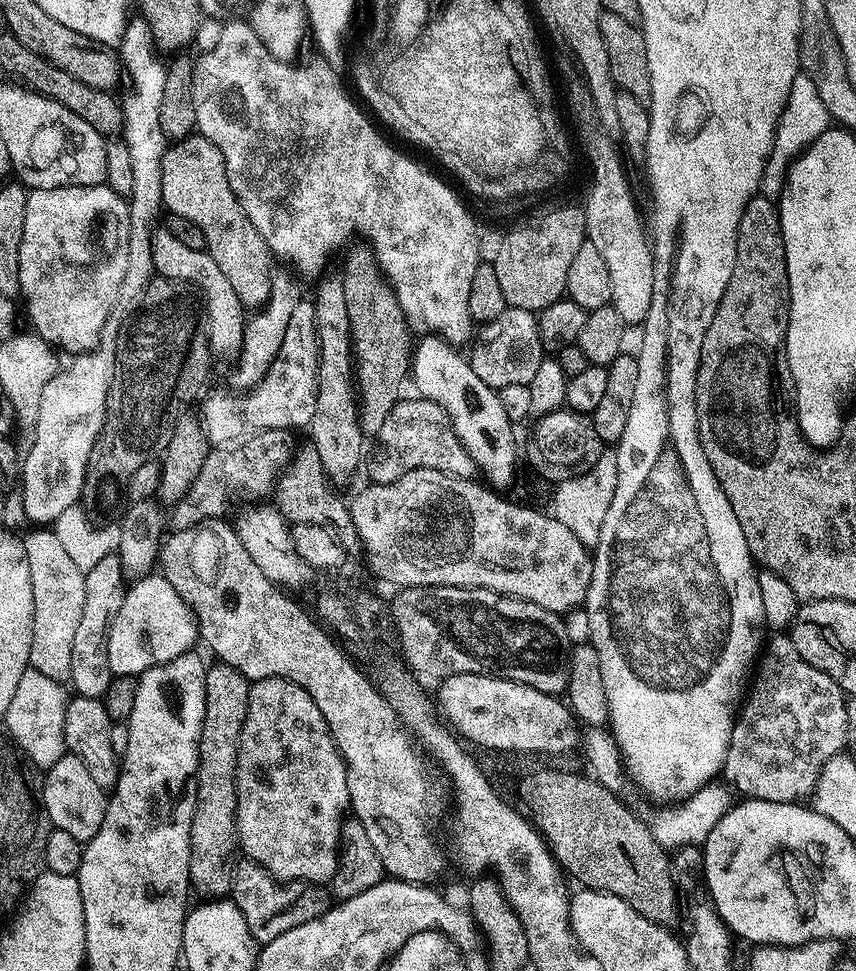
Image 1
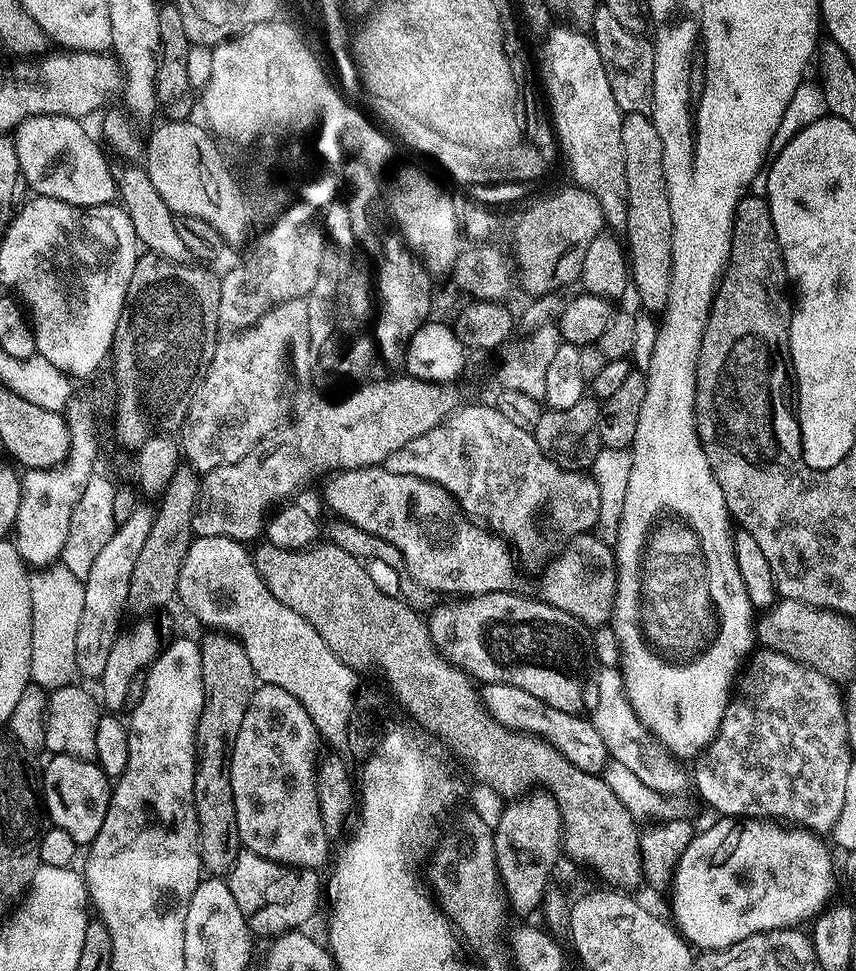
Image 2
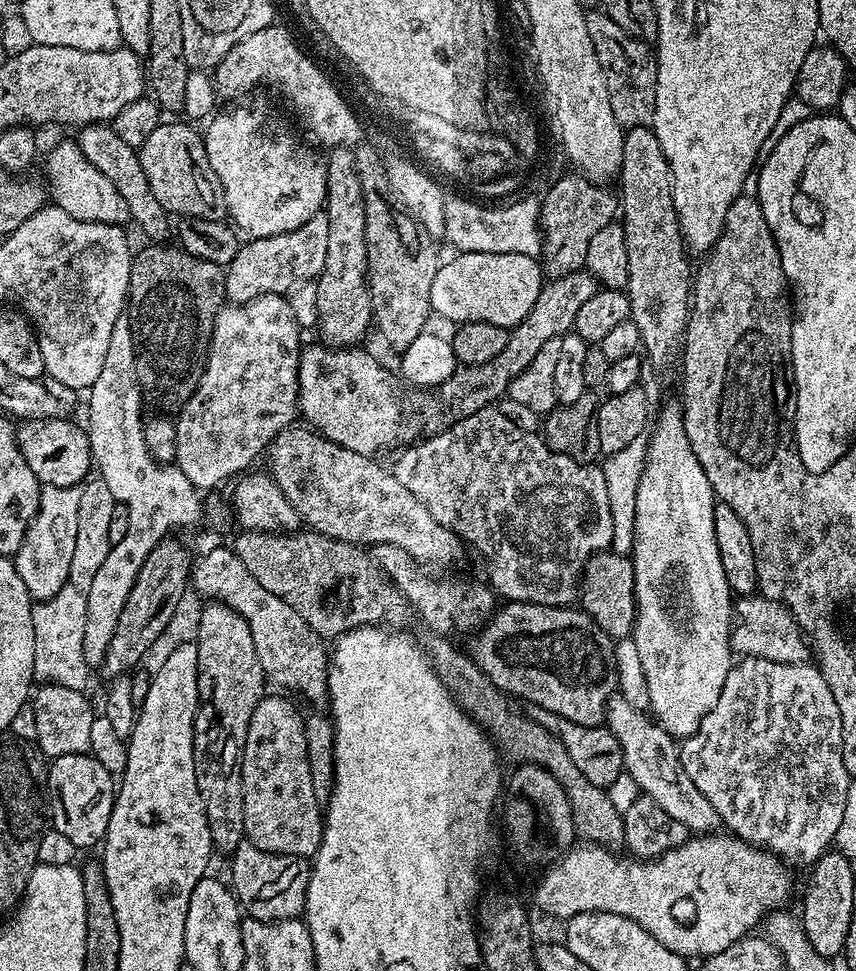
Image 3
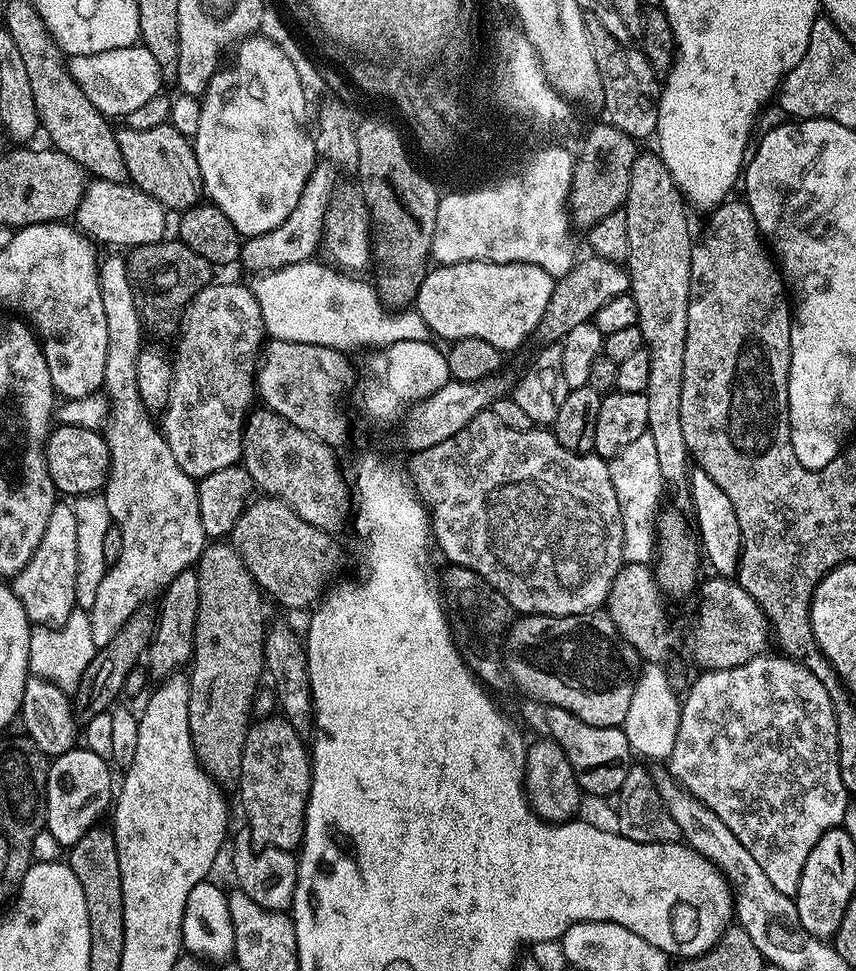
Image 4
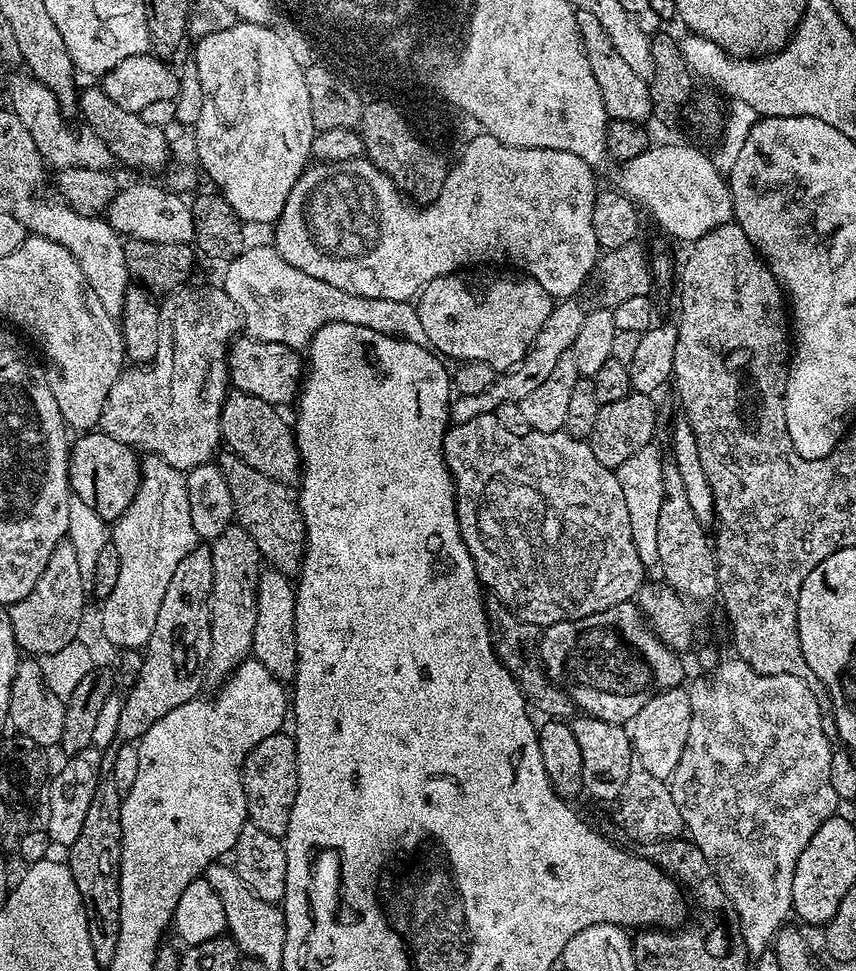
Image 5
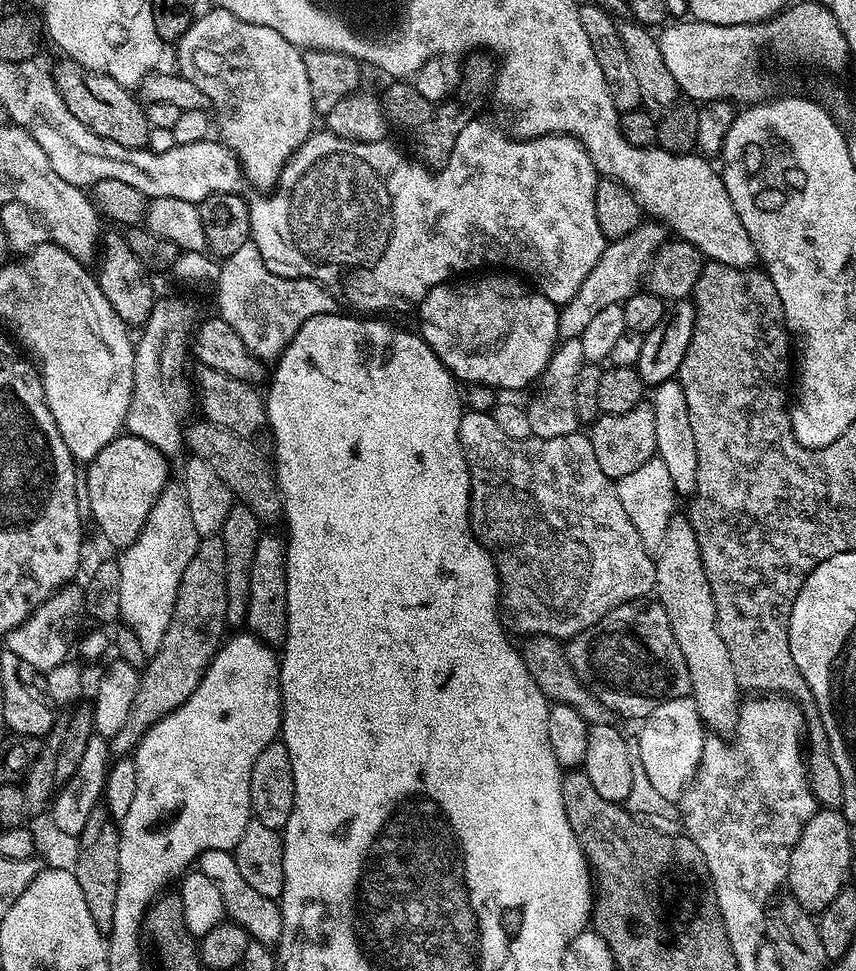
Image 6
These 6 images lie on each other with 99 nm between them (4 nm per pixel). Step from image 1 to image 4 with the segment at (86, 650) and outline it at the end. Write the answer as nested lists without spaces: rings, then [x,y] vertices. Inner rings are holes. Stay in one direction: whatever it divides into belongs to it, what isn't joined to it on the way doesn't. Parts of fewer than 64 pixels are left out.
[[[123,255],[103,257],[100,260],[100,293],[102,310],[106,310],[106,374],[103,391],[110,401],[110,419],[106,425],[106,439],[110,450],[110,470],[108,483],[102,495],[109,506],[112,524],[122,532],[122,554],[118,560],[109,563],[104,579],[99,583],[98,594],[92,609],[87,611],[90,618],[90,634],[94,634],[94,646],[101,648],[110,642],[126,626],[128,619],[145,607],[147,600],[155,601],[168,583],[180,572],[191,569],[199,560],[206,547],[206,537],[202,530],[202,518],[198,514],[197,481],[174,462],[170,446],[163,431],[150,415],[148,407],[138,394],[136,381],[136,359],[145,343],[146,329],[136,308],[134,285],[128,277],[128,261]]]

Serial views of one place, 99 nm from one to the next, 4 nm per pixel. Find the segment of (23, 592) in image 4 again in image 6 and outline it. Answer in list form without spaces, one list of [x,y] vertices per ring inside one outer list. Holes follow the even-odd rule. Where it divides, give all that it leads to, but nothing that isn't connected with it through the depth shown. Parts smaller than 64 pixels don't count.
[[[76,582],[66,584],[50,598],[46,598],[46,602],[39,604],[26,618],[26,622],[8,632],[7,651],[18,654],[18,658],[22,658],[22,662],[26,662],[26,666],[32,669],[33,673],[46,674],[54,666],[69,659],[68,651],[73,651],[74,641],[81,631],[80,619],[85,619],[85,616],[83,587]]]

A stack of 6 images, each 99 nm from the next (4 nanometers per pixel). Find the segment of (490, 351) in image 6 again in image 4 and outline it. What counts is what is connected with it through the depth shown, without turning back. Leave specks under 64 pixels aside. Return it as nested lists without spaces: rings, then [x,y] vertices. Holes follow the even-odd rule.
[[[471,260],[457,264],[442,264],[425,271],[424,280],[414,301],[414,307],[422,318],[426,318],[426,326],[432,328],[433,337],[455,342],[466,338],[480,338],[490,342],[500,353],[509,354],[520,348],[535,333],[542,314],[546,314],[546,305],[550,302],[550,294],[554,290],[556,280],[542,270],[542,266],[534,266],[526,262],[490,262],[489,260]]]

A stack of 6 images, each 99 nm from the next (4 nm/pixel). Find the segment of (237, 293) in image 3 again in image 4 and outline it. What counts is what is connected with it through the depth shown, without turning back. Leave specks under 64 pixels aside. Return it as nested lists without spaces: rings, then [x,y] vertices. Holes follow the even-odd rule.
[[[321,159],[317,162],[310,178],[306,180],[306,186],[302,188],[302,196],[298,199],[298,204],[290,216],[268,233],[247,237],[240,245],[239,263],[253,268],[253,273],[259,274],[313,259],[321,251],[324,242],[326,210],[330,198],[336,193],[338,187],[336,176],[338,176],[338,169],[329,160]]]

